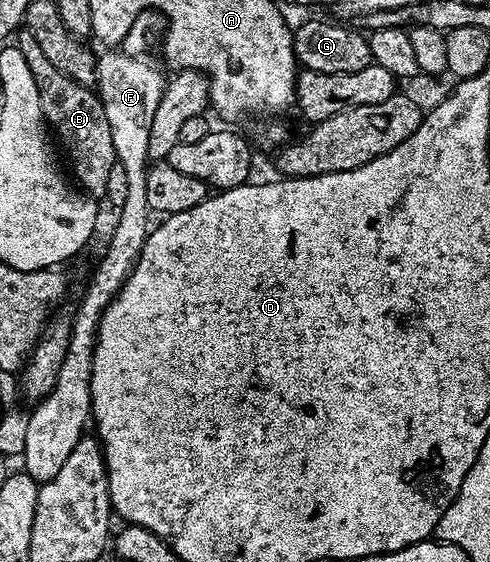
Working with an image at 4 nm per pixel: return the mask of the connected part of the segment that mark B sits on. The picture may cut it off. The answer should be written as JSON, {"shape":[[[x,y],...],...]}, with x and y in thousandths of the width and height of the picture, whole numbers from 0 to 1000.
{"shape":[[[43,52],[37,60],[37,80],[45,100],[53,100],[53,116],[69,133],[69,149],[78,149],[78,178],[86,178],[90,214],[104,237],[122,244],[139,281],[147,286],[145,308],[155,308],[153,322],[190,354],[212,352],[216,326],[224,320],[224,299],[233,299],[237,272],[233,270],[233,242],[224,242],[224,214],[216,214],[216,199],[204,183],[204,169],[194,158],[143,142],[86,93],[78,71],[61,64],[61,57]]]}

